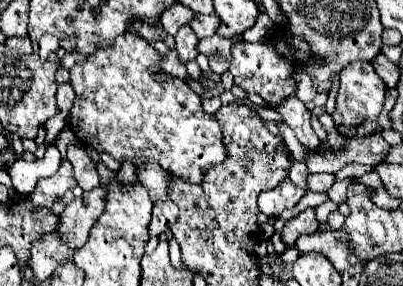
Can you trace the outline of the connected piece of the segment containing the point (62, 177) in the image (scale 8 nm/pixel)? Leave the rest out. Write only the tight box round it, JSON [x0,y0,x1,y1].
[29,159,75,207]

